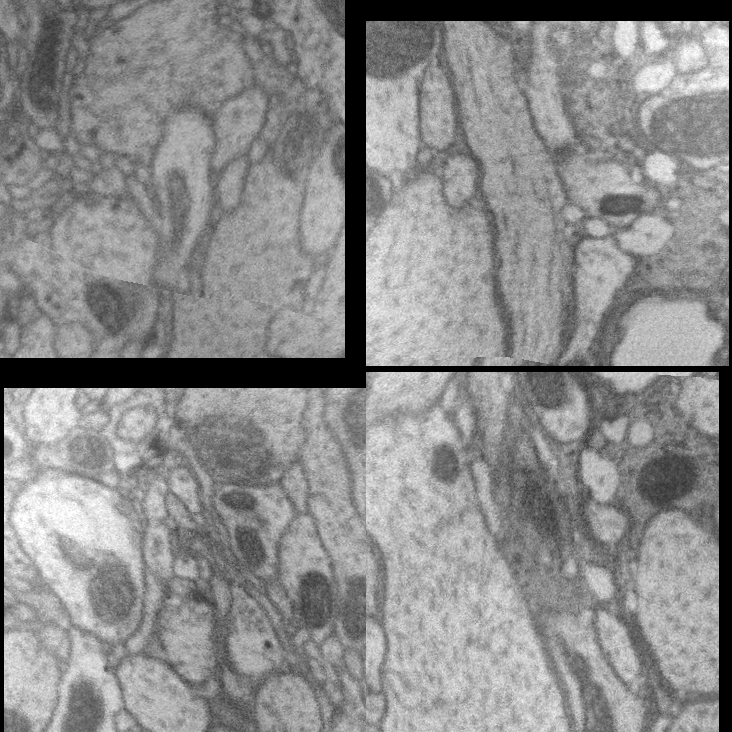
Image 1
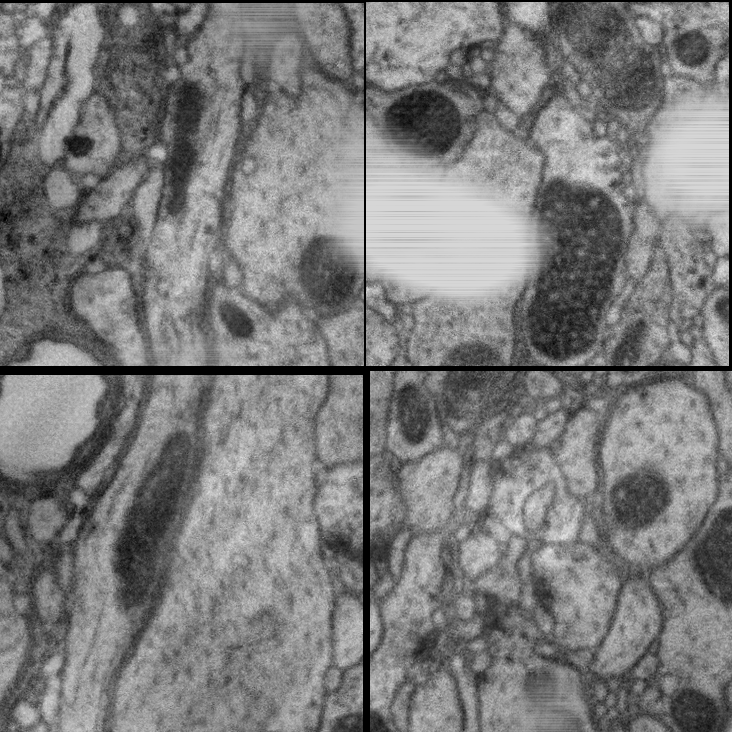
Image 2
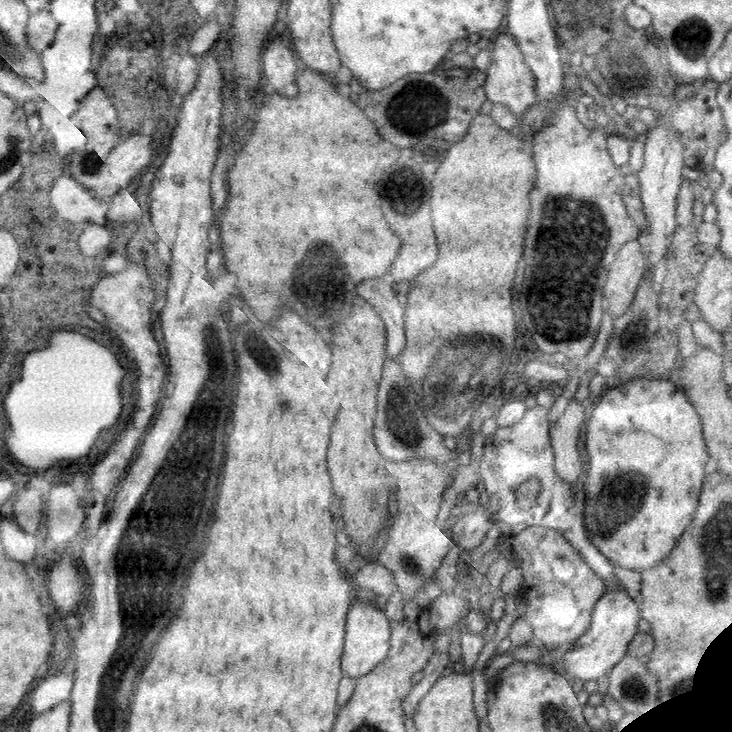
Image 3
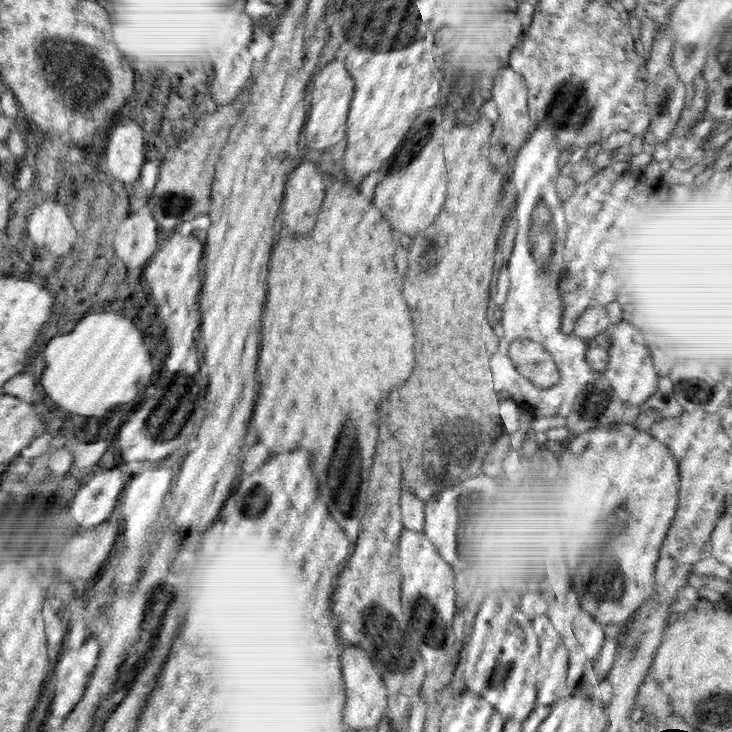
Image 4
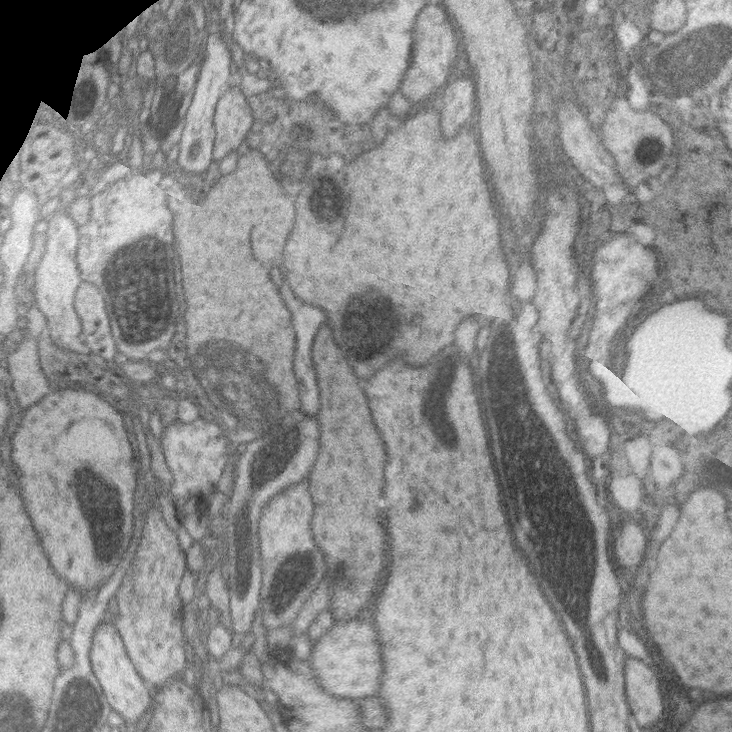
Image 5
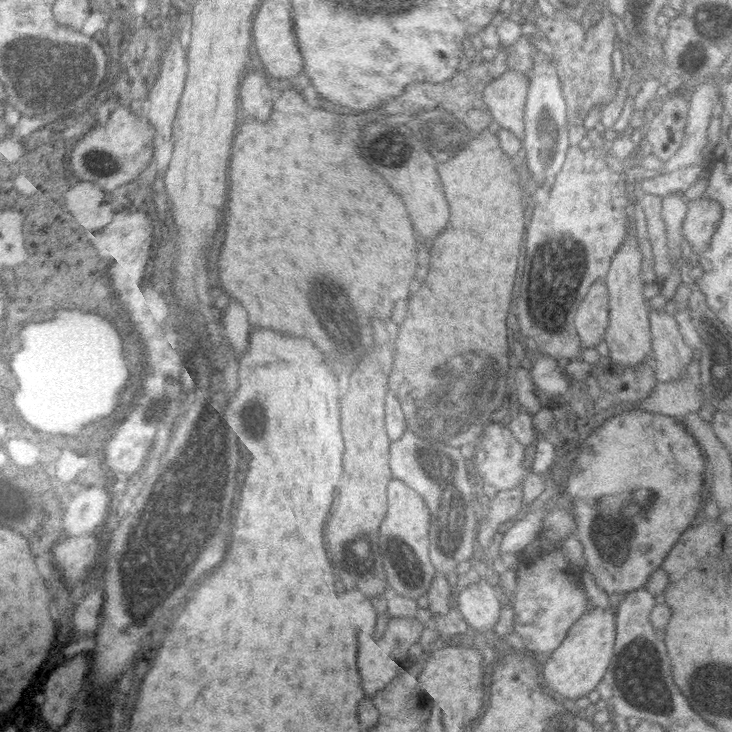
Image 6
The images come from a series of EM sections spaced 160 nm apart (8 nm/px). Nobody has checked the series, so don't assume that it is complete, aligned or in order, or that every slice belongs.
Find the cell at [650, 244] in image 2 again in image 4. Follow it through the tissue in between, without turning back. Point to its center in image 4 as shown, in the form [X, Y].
[595, 321]

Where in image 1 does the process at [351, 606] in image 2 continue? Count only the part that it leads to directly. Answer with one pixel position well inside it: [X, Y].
[366, 646]

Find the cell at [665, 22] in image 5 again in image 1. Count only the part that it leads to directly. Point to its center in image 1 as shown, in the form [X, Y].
[689, 57]

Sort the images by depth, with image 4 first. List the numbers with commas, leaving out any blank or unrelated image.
4, 1, 6, 5, 3, 2

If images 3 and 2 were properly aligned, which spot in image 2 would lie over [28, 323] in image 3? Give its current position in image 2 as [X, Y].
[16, 315]

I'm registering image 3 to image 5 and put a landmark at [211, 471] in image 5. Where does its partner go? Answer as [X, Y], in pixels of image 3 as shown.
[491, 472]

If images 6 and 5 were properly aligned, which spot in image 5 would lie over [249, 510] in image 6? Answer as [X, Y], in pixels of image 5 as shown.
[490, 500]

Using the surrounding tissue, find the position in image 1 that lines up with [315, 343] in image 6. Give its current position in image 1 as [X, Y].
[379, 386]

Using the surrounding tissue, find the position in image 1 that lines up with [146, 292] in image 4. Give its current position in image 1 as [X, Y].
[628, 272]

